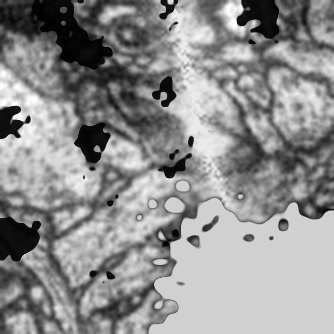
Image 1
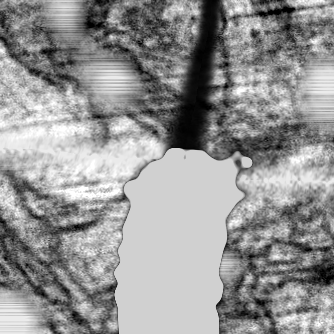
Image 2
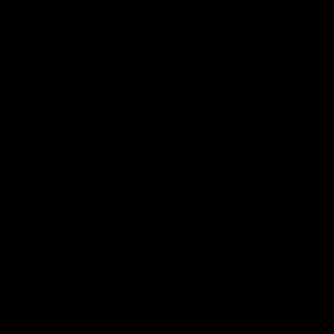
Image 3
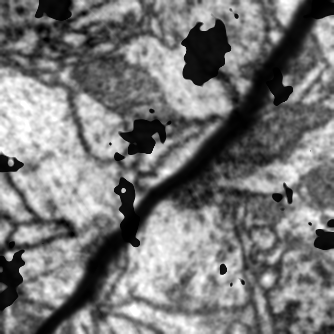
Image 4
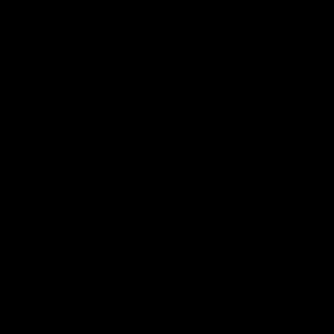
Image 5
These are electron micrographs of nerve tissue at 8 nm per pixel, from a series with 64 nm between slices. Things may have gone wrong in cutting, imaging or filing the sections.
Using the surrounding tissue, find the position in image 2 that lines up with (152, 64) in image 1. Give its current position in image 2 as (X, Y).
(166, 53)

